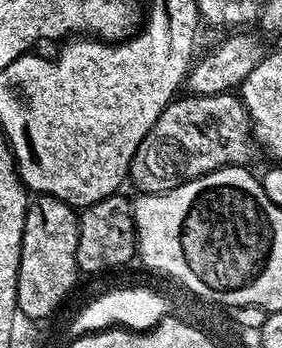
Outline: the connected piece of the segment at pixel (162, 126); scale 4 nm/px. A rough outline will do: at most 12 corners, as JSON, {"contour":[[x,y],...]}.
{"contour":[[236,94],[174,98],[128,182],[162,195],[252,164]]}

